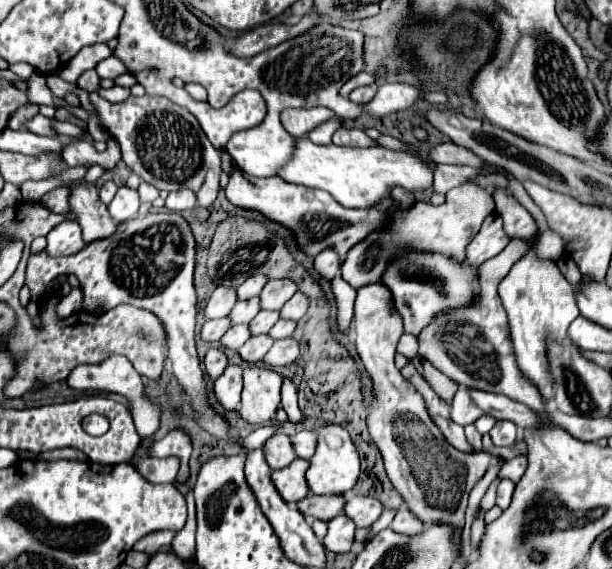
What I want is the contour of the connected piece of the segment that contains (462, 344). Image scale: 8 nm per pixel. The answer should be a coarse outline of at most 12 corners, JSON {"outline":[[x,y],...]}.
{"outline":[[528,250],[480,266],[474,306],[422,330],[420,356],[470,390],[540,412],[516,366],[498,282]]}

